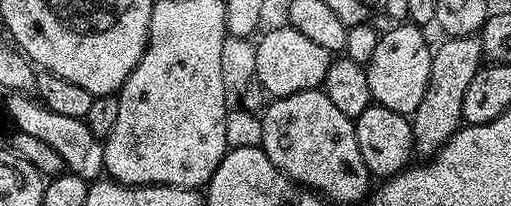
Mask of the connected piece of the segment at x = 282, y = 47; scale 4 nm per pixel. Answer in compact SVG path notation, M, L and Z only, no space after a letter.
M290 26L264 31L259 39L255 44L257 63L254 79L269 91L269 96L281 99L294 93L315 91L323 84L330 62L330 53L322 49L322 45L302 37L298 29Z

